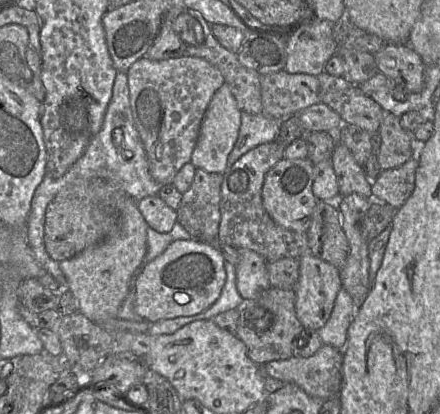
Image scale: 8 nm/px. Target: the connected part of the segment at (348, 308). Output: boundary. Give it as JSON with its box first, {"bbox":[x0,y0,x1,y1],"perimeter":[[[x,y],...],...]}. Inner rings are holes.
{"bbox":[316,288,357,350],"perimeter":[[[341,288],[336,296],[329,319],[322,328],[316,331],[322,343],[338,350],[344,350],[347,331],[356,311],[357,307],[349,293]]]}

